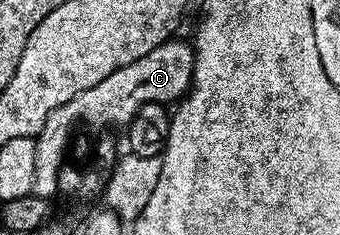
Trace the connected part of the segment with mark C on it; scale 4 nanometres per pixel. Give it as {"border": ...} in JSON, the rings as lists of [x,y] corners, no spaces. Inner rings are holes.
{"border":[[[174,37],[168,43],[161,43],[147,57],[139,57],[139,61],[131,61],[123,69],[115,69],[111,77],[103,77],[99,85],[79,93],[79,97],[71,97],[67,105],[59,105],[59,109],[51,109],[47,113],[47,121],[43,121],[43,129],[33,139],[35,145],[35,181],[33,194],[47,200],[54,198],[59,191],[61,162],[66,162],[67,152],[71,146],[76,129],[80,123],[110,123],[113,127],[124,128],[148,103],[176,104],[185,98],[193,86],[193,53],[194,48],[180,43]]]}

